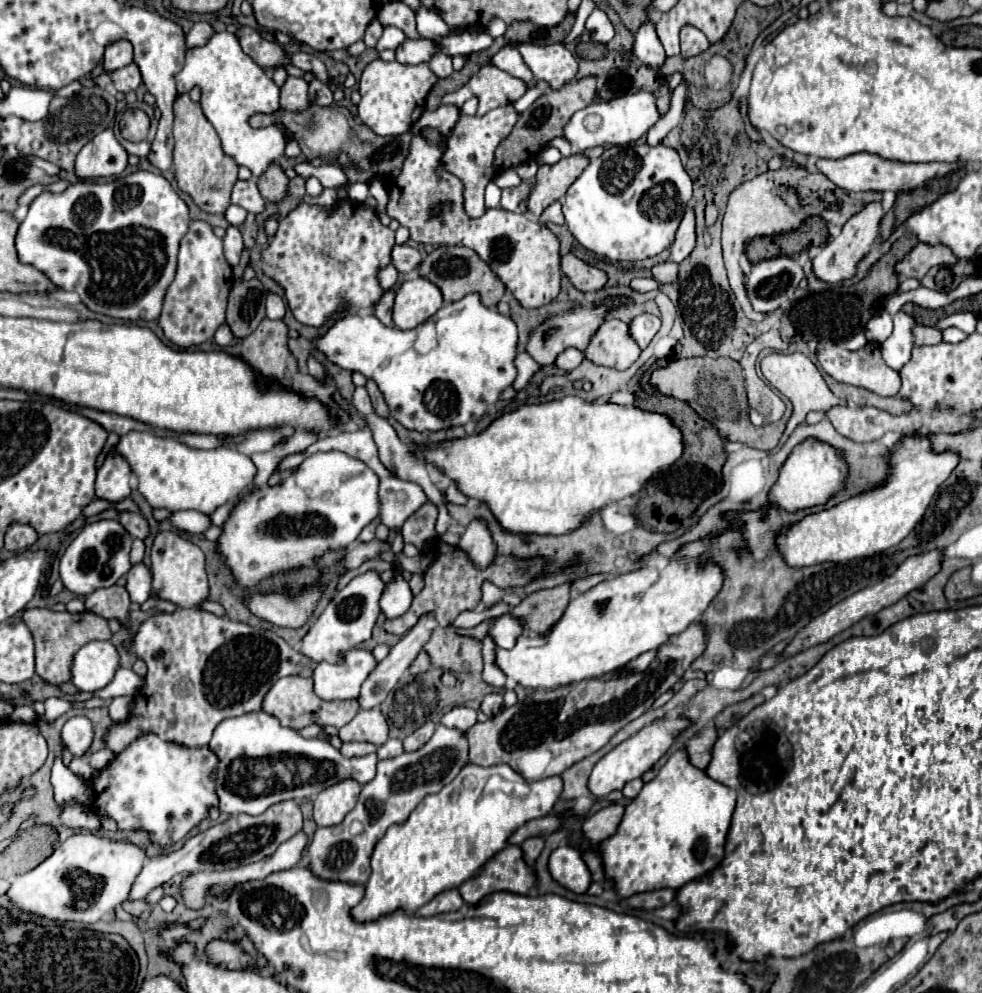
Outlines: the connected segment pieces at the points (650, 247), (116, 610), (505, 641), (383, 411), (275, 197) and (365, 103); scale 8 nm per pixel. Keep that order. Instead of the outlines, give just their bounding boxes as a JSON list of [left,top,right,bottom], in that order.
[[562,143,693,263],[86,585,130,625],[490,613,524,649],[366,381,390,417],[258,165,288,201],[357,59,436,136]]

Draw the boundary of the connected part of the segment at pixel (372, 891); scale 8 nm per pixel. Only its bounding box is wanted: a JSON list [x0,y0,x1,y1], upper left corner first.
[352,765,562,921]

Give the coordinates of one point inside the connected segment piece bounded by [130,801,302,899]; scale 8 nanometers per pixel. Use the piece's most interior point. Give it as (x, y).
(242, 839)

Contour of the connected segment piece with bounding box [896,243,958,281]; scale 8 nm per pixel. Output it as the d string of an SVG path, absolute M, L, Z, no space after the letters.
M918 243L910 253L906 253L898 263L896 263L896 275L900 279L906 277L914 277L914 279L922 279L930 267L938 265L938 267L952 267L958 259L952 255L952 251L944 245L924 245Z

